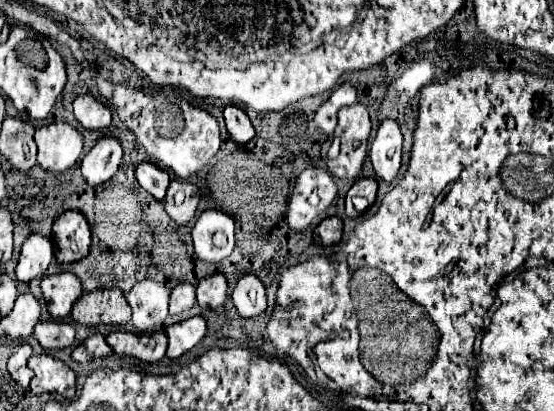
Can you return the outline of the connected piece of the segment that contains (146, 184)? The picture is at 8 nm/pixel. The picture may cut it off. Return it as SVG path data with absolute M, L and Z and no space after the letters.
M139 162L137 170L135 170L135 176L137 176L141 188L145 188L157 200L163 200L163 196L167 194L169 182L171 182L171 178L165 170L157 168L151 162Z

